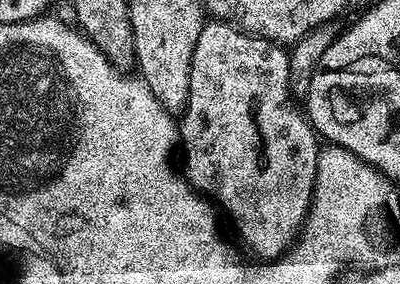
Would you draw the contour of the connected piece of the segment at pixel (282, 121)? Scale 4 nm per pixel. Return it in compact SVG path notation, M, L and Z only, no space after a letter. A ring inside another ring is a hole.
M211 21L204 22L203 28L201 29L201 37L197 37L197 45L193 49L193 61L191 62L191 68L189 69L189 97L187 98L187 106L183 108L181 112L181 118L178 120L177 123L177 139L178 142L181 144L181 151L183 147L183 167L182 170L185 172L185 178L190 184L192 188L200 196L206 197L212 204L217 205L218 210L220 212L223 211L225 214L231 218L231 223L235 226L235 231L237 234L243 238L243 243L245 246L248 247L249 250L252 251L255 255L260 255L263 261L275 261L278 260L280 257L286 256L289 248L300 238L302 229L304 224L307 221L307 214L311 209L311 204L315 197L315 184L319 181L319 153L321 150L321 139L320 136L317 134L314 127L311 126L310 119L307 118L306 114L302 110L299 111L295 108L296 100L293 98L291 94L291 70L289 69L289 61L291 60L290 54L280 44L273 43L269 39L260 39L257 35L252 35L242 29L240 29L234 22L231 21L214 21L215 23L211 23Z

